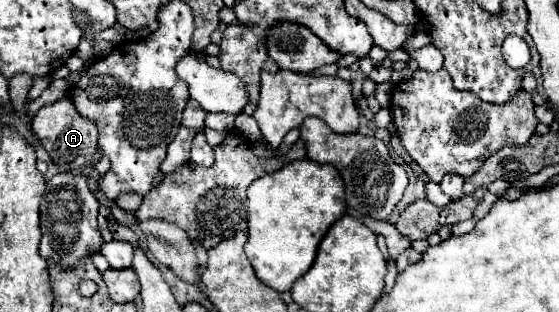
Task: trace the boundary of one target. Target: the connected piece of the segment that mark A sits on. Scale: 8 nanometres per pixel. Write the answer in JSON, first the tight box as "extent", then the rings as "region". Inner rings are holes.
{"extent":[32,98,98,172],"region":[[[60,98],[52,104],[46,104],[38,110],[32,122],[34,134],[40,138],[40,144],[46,152],[50,152],[52,162],[60,168],[60,172],[72,172],[80,170],[84,166],[94,166],[92,164],[92,154],[94,148],[98,146],[98,130],[96,124],[88,118],[82,118],[76,110],[76,106],[70,102],[70,98]]]}

